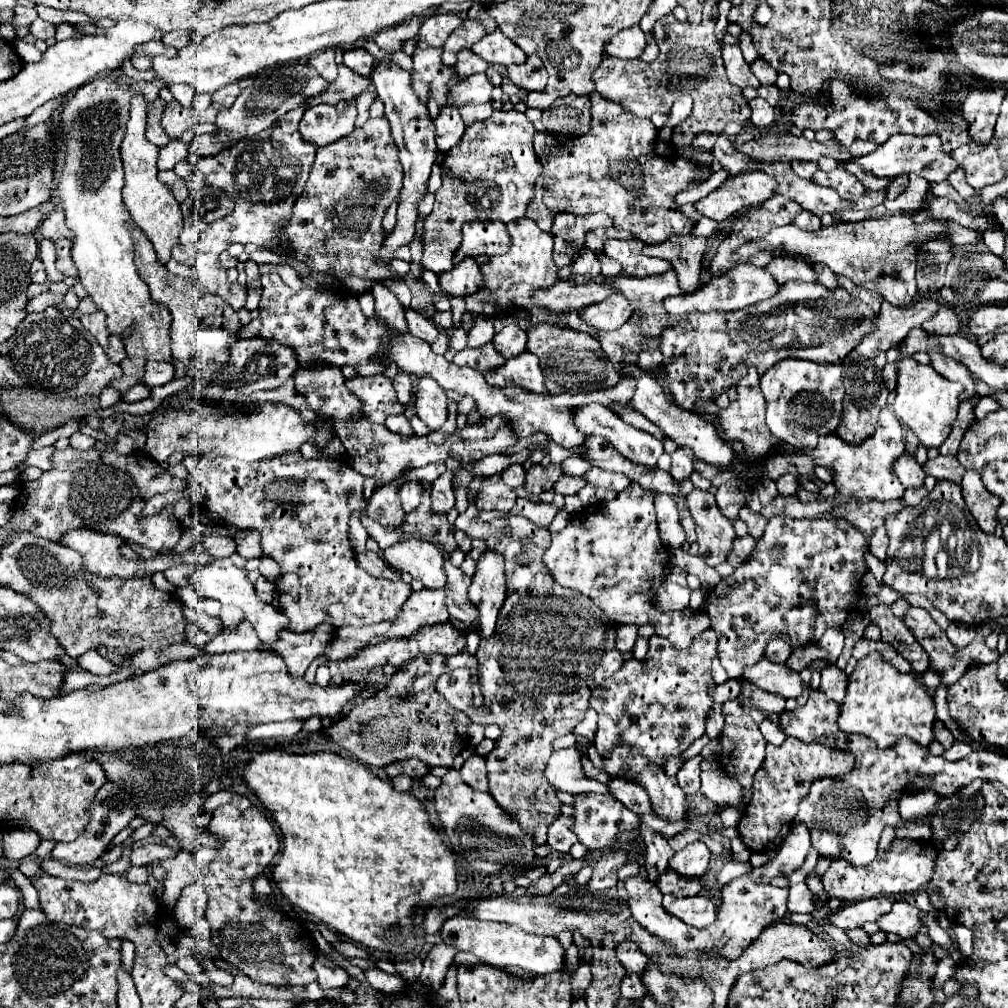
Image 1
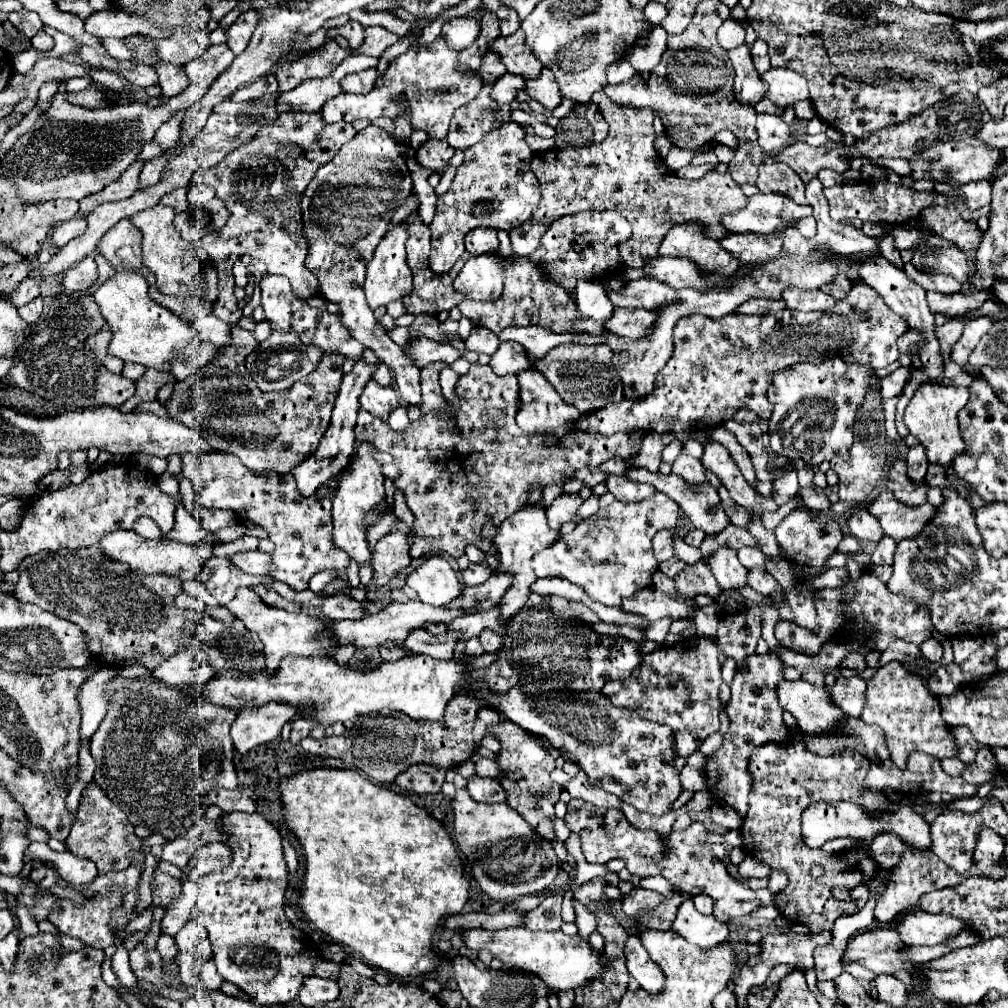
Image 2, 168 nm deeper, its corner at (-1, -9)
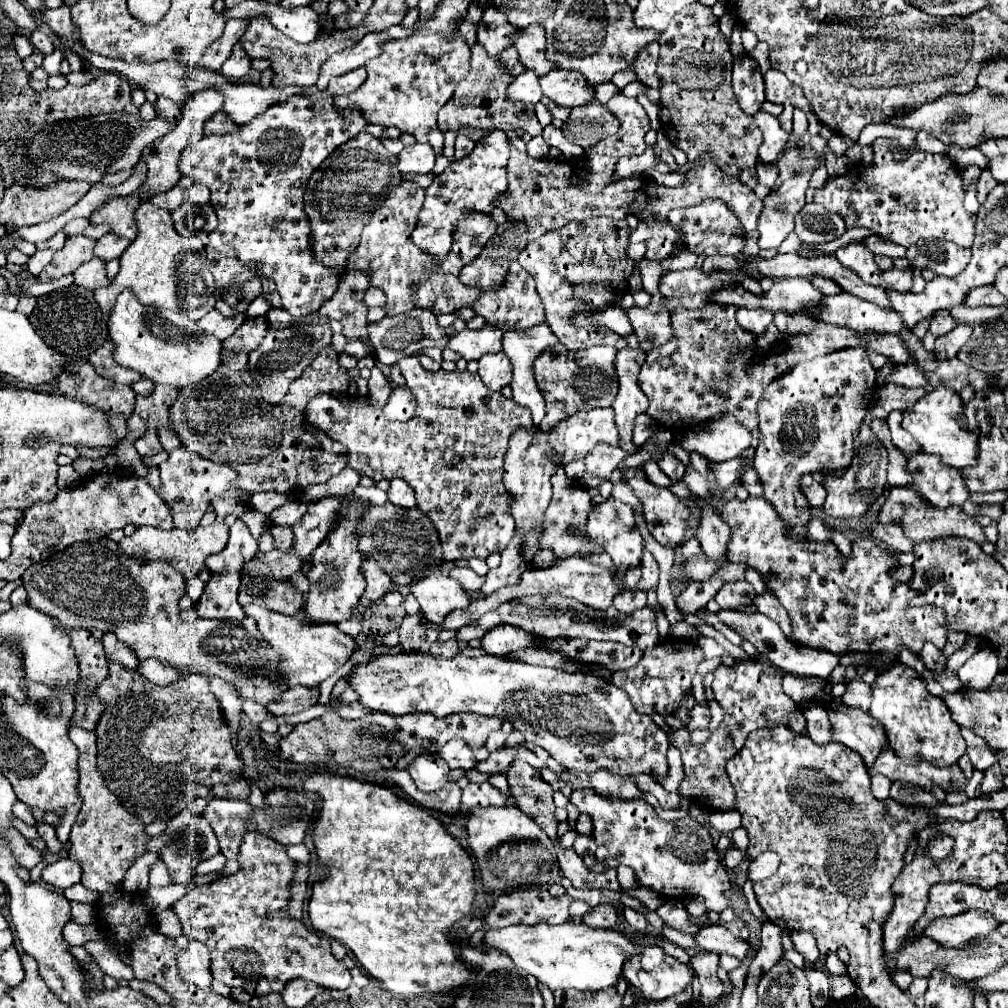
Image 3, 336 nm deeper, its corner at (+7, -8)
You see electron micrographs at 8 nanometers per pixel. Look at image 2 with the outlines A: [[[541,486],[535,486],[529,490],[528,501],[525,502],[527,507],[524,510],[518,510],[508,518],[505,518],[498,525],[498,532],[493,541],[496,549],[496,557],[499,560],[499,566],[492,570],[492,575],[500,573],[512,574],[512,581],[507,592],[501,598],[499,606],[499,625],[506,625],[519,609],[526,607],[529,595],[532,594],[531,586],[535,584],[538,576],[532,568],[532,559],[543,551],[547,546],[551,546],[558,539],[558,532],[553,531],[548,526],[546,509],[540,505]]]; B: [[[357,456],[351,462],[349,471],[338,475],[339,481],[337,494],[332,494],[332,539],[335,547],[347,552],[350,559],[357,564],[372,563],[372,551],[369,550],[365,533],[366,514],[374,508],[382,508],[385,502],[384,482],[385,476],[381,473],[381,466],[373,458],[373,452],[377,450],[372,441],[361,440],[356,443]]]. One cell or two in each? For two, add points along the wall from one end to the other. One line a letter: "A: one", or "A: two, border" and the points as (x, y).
A: one
B: one

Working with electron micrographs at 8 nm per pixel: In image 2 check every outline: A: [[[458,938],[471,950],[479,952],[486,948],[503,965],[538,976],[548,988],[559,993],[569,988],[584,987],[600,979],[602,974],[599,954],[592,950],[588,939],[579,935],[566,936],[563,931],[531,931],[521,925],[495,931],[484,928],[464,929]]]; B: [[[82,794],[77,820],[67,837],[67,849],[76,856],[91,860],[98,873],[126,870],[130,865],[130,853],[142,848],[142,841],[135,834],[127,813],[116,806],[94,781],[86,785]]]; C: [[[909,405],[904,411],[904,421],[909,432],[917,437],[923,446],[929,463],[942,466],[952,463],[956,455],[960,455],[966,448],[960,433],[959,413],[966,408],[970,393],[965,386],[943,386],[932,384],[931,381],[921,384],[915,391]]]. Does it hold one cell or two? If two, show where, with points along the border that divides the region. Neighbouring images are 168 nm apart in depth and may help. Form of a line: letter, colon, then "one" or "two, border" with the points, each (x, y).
A: one
B: one
C: one

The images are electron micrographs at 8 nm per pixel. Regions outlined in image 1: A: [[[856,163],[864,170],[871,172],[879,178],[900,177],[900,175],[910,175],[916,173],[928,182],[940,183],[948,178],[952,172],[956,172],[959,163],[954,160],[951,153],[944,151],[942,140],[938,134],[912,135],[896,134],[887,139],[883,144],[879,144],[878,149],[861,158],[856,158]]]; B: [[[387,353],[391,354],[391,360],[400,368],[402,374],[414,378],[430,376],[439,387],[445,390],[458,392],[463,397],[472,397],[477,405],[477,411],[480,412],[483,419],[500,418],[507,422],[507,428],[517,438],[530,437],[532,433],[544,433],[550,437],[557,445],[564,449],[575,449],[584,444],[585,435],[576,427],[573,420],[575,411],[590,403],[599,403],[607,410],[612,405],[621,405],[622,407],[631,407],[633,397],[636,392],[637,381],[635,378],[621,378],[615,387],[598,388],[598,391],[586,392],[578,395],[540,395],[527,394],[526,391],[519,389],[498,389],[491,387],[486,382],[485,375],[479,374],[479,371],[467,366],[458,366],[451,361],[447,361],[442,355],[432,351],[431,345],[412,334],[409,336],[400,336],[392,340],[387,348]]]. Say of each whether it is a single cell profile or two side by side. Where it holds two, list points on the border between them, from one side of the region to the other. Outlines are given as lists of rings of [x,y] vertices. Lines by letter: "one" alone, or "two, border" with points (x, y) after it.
A: one
B: one

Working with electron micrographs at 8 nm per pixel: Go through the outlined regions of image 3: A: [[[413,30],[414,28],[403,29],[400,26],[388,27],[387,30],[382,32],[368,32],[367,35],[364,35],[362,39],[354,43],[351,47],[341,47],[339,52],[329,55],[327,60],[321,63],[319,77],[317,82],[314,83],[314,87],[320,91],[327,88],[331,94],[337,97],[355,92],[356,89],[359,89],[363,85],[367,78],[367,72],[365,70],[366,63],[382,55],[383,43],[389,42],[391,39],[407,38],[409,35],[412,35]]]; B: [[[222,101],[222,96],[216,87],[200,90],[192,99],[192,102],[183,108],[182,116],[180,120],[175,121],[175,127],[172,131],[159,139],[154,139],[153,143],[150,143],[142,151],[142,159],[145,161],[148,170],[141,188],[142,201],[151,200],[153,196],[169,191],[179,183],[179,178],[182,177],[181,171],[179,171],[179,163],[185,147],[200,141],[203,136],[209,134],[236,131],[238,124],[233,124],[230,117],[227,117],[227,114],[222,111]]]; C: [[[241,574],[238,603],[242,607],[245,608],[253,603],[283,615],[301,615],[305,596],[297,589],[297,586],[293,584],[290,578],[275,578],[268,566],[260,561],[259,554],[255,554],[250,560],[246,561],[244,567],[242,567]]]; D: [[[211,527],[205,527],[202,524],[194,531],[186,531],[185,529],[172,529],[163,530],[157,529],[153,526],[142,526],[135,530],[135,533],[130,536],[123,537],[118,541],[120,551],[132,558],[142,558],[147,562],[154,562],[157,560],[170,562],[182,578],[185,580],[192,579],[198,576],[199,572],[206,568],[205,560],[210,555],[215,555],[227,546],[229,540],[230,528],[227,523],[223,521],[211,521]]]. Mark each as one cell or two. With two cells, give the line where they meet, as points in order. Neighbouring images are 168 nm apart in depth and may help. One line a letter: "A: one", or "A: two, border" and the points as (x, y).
A: two, border (364, 66), (359, 66), (346, 73), (334, 76), (327, 83), (327, 87)
B: two, border (221, 110), (217, 110), (203, 124), (203, 131), (206, 134)
C: one
D: one

